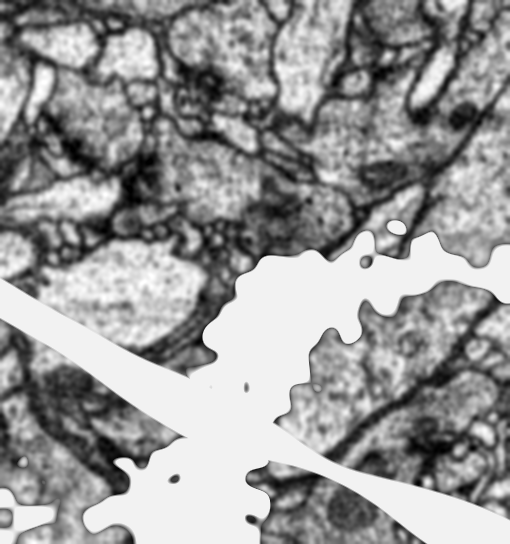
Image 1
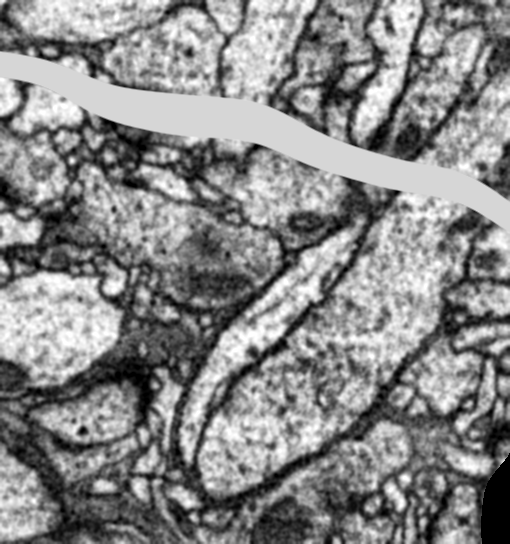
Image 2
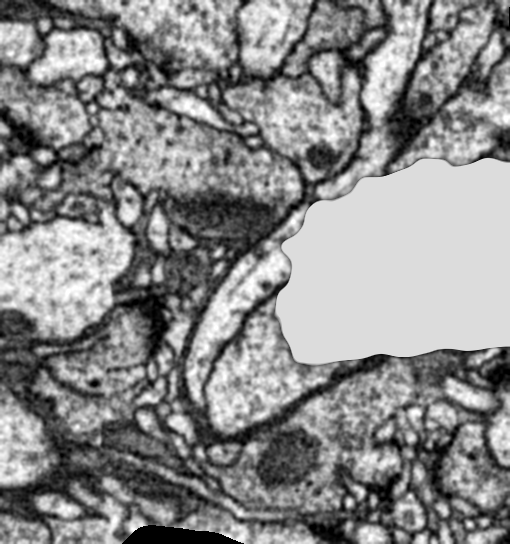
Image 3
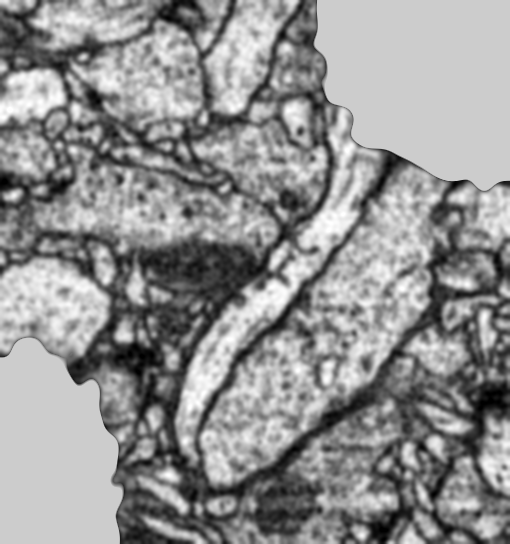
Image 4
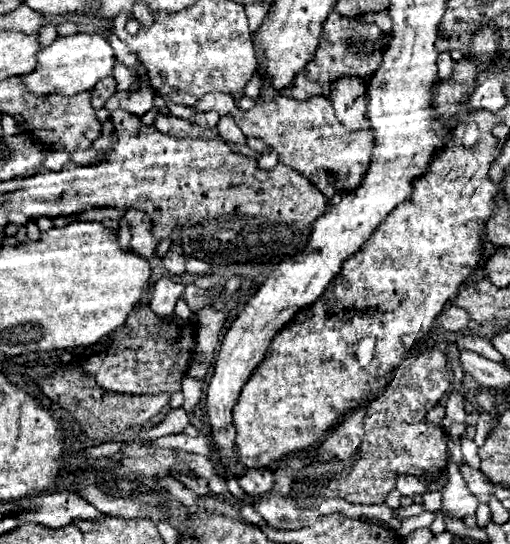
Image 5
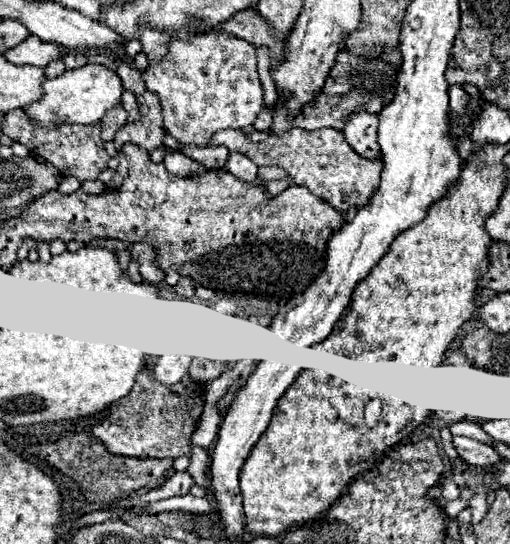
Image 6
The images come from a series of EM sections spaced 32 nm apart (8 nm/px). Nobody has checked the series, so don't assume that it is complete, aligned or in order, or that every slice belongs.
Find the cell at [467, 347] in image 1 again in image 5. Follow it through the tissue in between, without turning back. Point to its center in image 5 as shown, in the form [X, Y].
[455, 318]

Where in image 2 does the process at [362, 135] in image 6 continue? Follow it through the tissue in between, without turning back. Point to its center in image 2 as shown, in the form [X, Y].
[308, 101]

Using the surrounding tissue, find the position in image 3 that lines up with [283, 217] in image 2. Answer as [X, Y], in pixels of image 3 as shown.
[304, 148]

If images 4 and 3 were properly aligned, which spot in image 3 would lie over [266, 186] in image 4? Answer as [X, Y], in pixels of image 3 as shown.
[294, 141]

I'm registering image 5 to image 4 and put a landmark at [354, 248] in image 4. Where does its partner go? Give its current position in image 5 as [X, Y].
[397, 226]

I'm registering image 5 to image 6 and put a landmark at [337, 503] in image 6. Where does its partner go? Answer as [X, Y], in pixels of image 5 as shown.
[331, 438]

